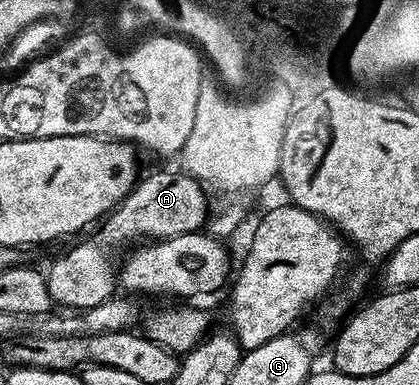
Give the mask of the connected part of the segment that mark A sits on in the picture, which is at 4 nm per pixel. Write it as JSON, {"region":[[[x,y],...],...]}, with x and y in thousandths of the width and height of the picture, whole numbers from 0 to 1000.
{"region":[[[377,442],[370,452],[358,452],[346,462],[348,455],[322,481],[310,504],[284,525],[277,543],[263,548],[251,566],[241,569],[239,584],[222,600],[227,608],[217,618],[205,618],[198,629],[181,631],[169,649],[153,652],[122,686],[119,701],[112,699],[107,704],[115,758],[138,795],[143,790],[158,795],[148,800],[193,810],[198,805],[215,805],[229,790],[239,790],[248,779],[265,774],[277,753],[277,681],[270,681],[270,670],[289,639],[303,636],[301,642],[308,642],[332,623],[384,623],[389,618],[418,618],[432,608],[461,608],[480,600],[494,584],[494,496],[487,491],[484,478],[468,462],[442,447],[403,452],[396,442]]]}

